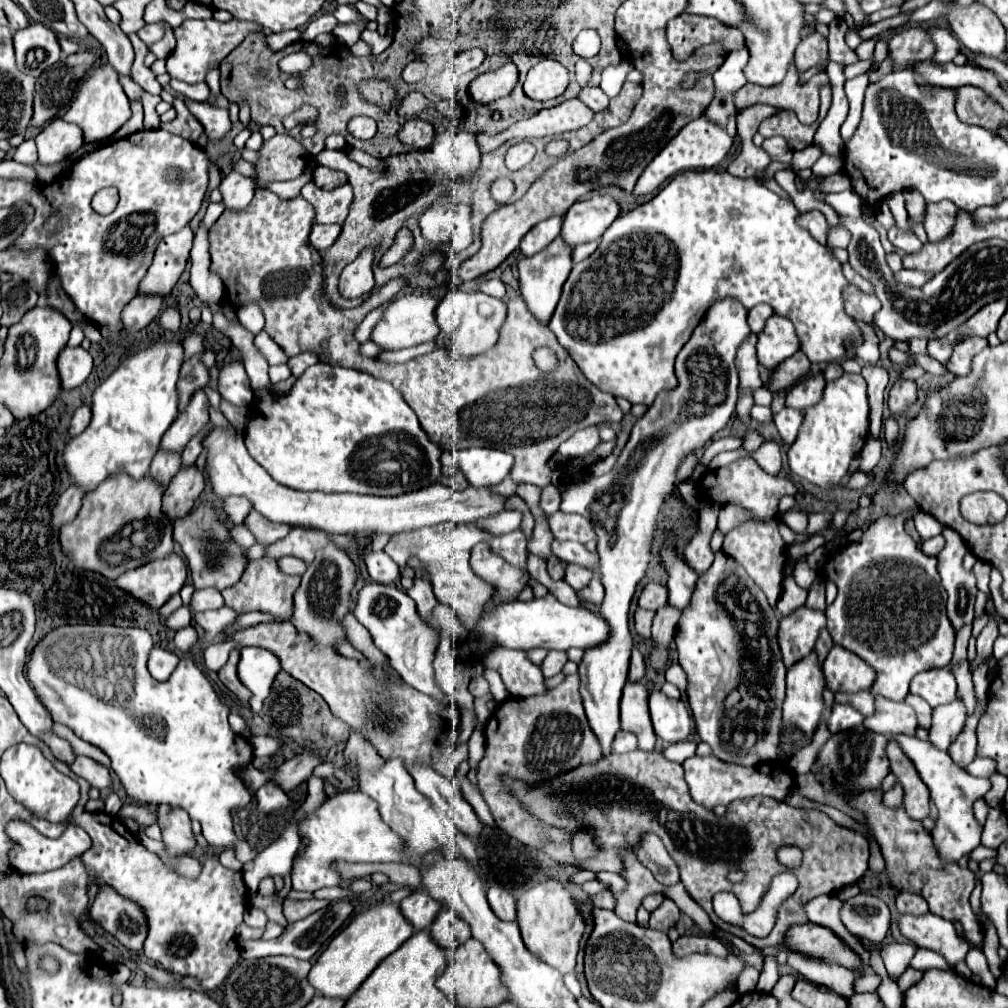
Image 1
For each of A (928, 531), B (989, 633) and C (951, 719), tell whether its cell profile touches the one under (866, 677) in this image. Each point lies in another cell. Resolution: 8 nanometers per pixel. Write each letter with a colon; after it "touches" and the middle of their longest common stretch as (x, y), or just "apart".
A: apart
B: apart
C: apart

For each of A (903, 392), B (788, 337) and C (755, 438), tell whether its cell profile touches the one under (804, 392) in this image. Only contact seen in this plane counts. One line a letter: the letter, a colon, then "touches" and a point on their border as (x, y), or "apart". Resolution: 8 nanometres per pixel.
A: apart
B: apart
C: apart

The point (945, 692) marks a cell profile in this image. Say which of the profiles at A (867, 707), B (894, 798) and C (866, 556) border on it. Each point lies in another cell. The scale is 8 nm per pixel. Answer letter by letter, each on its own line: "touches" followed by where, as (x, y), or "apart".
A: apart
B: apart
C: touches (924, 671)

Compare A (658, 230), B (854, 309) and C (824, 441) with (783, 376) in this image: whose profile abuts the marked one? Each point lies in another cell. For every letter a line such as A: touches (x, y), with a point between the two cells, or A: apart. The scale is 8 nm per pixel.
A: touches (805, 355)
B: apart
C: apart

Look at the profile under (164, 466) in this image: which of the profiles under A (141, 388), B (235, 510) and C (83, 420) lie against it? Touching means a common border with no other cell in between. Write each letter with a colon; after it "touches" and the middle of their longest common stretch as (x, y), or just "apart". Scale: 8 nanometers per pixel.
A: touches (152, 459)
B: apart
C: apart

